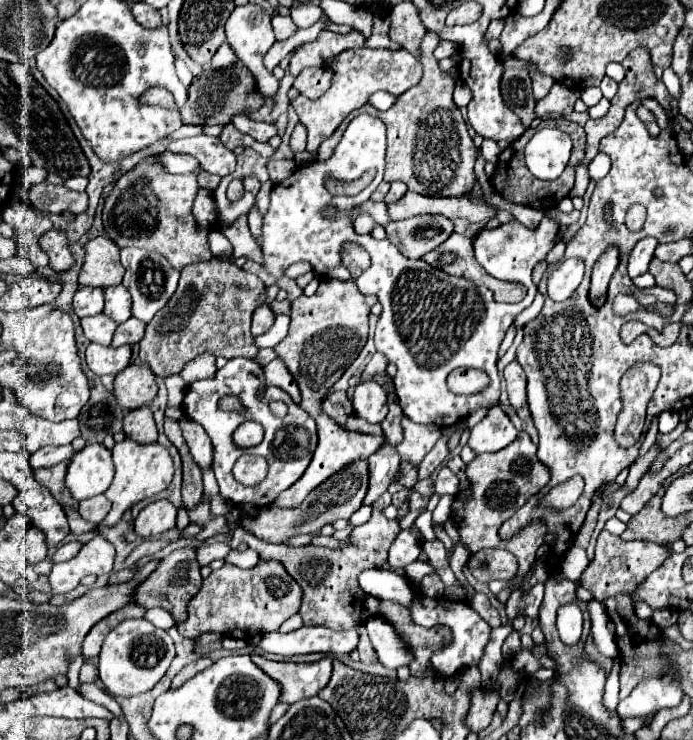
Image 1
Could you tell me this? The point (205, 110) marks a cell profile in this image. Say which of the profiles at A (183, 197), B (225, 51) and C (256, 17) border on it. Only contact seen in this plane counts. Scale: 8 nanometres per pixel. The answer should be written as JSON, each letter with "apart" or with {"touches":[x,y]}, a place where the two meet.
{"A":"apart","B":{"touches":[223,67]},"C":{"touches":[253,75]}}

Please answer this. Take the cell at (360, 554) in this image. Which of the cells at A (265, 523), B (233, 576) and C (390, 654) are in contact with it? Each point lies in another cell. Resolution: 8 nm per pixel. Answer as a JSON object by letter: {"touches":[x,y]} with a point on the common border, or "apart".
{"A":{"touches":[257,537]},"B":{"touches":[290,576]},"C":{"touches":[368,635]}}

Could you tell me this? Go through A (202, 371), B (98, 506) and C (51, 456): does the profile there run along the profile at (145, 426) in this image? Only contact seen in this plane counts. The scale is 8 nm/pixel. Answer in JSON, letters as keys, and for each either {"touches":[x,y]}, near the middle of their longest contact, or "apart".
{"A":"apart","B":"apart","C":"apart"}

